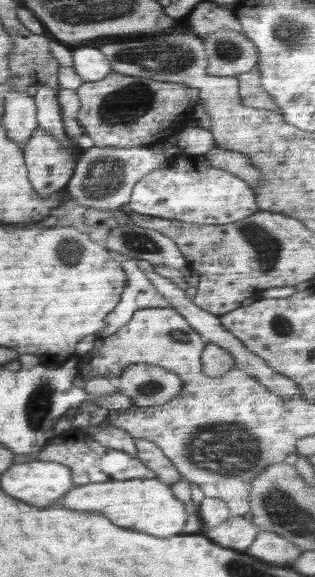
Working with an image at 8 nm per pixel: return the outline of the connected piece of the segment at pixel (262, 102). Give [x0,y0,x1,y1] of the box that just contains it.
[237,65,279,110]

